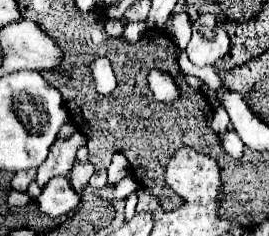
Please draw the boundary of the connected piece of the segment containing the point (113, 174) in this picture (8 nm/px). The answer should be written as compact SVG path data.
M115 151L115 155L113 155L113 159L111 159L111 165L107 168L107 181L108 179L112 179L112 183L110 185L115 185L118 183L123 177L127 177L131 175L134 177L134 173L131 165L129 165L129 161L127 161L127 157L123 155L123 153L119 153L119 151Z

